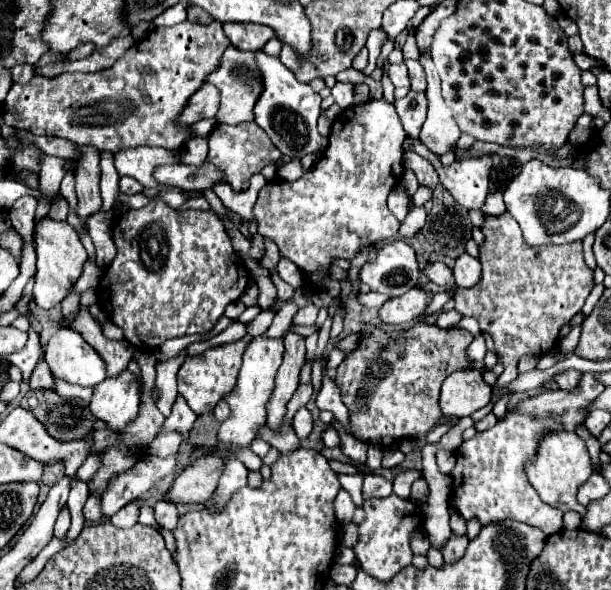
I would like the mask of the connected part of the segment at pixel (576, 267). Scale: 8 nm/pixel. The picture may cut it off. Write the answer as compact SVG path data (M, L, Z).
M504 212L500 216L486 216L482 224L484 242L480 244L482 278L472 288L458 288L454 294L456 310L464 316L472 316L480 322L480 328L488 332L494 340L498 362L504 366L494 390L506 386L518 376L518 360L522 356L542 356L556 350L560 328L570 322L570 318L580 312L588 294L594 288L594 272L586 266L582 254L582 242L568 242L562 246L528 246L522 240L520 226L516 220Z

